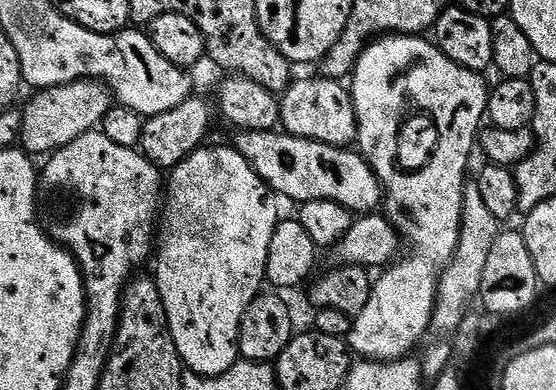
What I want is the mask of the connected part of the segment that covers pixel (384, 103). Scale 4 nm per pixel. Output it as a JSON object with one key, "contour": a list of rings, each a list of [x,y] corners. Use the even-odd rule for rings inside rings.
{"contour":[[[417,35],[376,38],[364,46],[355,63],[349,79],[349,90],[355,106],[357,150],[370,163],[375,176],[385,188],[386,218],[391,220],[396,231],[412,249],[406,273],[399,267],[389,277],[393,283],[376,282],[372,286],[370,301],[354,318],[355,327],[347,336],[347,344],[356,356],[364,360],[398,362],[410,356],[433,319],[433,311],[437,309],[439,278],[459,246],[467,188],[467,162],[471,159],[471,150],[477,147],[477,136],[481,131],[479,122],[484,122],[487,113],[489,87],[483,84],[483,78],[480,72],[454,63],[430,38]]]}

